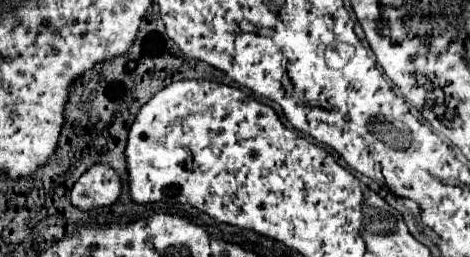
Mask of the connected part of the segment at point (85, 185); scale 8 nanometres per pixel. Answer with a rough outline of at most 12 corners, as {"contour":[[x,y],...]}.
{"contour":[[94,164],[72,188],[80,212],[110,208],[122,184],[106,164]]}

